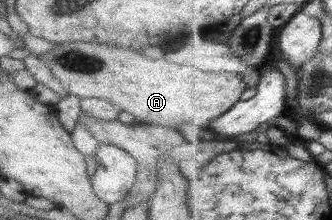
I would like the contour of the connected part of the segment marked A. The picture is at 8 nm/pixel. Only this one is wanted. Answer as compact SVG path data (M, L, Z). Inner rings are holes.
M90 42L56 43L50 51L38 55L38 59L45 64L53 78L60 82L69 95L81 98L99 98L110 102L122 112L134 117L136 122L152 125L174 127L190 132L204 132L212 121L232 110L248 85L242 76L232 72L206 72L192 70L180 64L172 64L164 58L148 60L136 52L122 50L122 47L104 46L104 44L90 44Z

